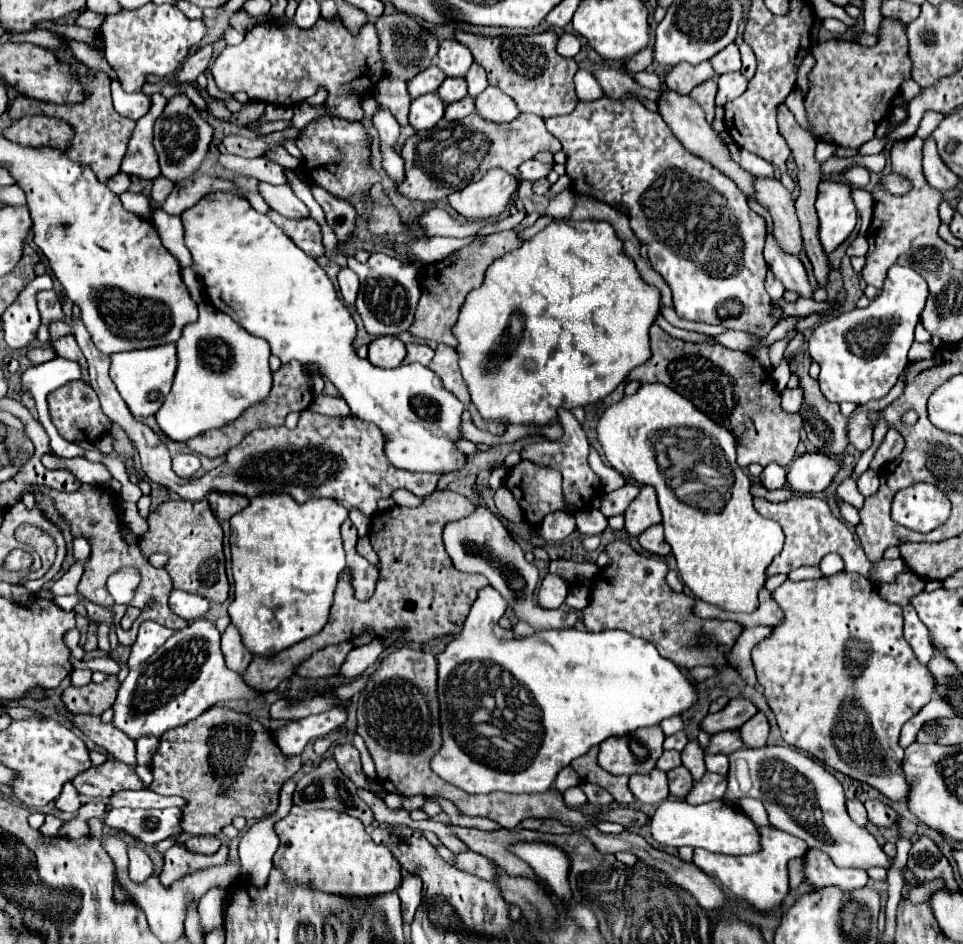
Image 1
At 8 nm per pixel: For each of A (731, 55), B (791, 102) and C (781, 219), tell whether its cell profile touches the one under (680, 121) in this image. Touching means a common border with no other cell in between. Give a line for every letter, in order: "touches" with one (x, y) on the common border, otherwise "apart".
A: apart
B: apart
C: touches (755, 188)

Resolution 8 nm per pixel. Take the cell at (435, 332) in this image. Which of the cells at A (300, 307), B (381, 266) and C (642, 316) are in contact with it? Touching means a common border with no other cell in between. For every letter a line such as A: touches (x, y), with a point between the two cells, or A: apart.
A: apart
B: touches (418, 299)
C: touches (477, 287)

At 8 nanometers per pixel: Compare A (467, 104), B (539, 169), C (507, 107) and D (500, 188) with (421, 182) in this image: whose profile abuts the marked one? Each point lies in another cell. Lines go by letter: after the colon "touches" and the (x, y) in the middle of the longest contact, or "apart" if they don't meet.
A: touches (459, 119)
B: touches (521, 165)
C: touches (495, 121)
D: touches (483, 176)

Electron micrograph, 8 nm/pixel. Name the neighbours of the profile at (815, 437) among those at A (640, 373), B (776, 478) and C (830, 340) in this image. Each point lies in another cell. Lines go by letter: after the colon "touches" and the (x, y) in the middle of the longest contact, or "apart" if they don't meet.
A: touches (802, 422)
B: apart
C: touches (824, 395)

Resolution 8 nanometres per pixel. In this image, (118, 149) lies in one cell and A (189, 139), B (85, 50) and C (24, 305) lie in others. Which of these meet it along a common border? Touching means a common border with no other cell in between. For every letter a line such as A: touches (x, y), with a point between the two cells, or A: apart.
A: apart
B: touches (85, 63)
C: apart

